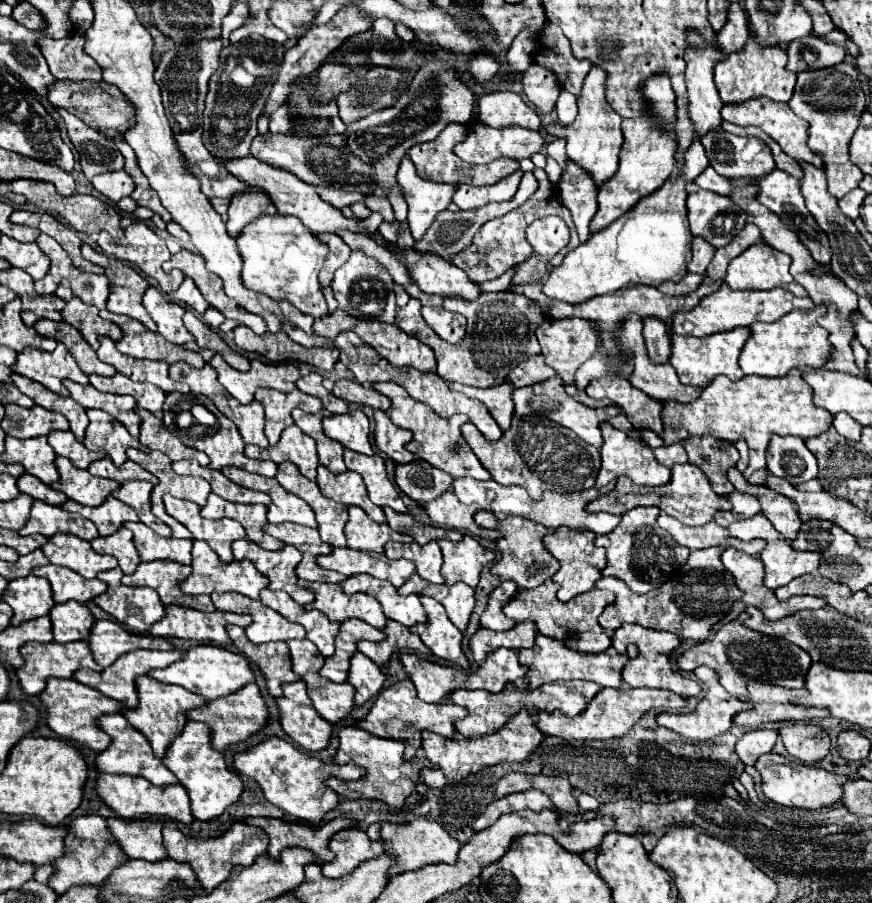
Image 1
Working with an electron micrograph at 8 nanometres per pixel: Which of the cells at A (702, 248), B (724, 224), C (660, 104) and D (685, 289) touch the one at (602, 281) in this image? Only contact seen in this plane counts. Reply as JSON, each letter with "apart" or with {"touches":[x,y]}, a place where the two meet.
{"A":{"touches":[690,253]},"B":{"touches":[688,222]},"C":{"touches":[613,221]},"D":{"touches":[666,281]}}

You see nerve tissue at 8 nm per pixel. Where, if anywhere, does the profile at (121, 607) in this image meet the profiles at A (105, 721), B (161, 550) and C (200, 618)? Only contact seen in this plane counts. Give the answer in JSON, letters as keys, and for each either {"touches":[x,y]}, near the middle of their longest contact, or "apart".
{"A":"apart","B":"apart","C":{"touches":[159,620]}}

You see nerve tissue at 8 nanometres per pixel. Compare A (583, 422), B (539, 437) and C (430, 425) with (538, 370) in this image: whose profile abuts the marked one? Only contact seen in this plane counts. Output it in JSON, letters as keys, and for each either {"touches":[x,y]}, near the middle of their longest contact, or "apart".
{"A":{"touches":[535,383]},"B":"apart","C":"apart"}

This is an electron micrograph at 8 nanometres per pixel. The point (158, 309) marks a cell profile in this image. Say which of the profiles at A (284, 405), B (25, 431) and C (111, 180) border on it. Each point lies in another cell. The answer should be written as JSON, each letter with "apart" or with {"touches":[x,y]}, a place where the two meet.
{"A":"apart","B":"apart","C":"apart"}

